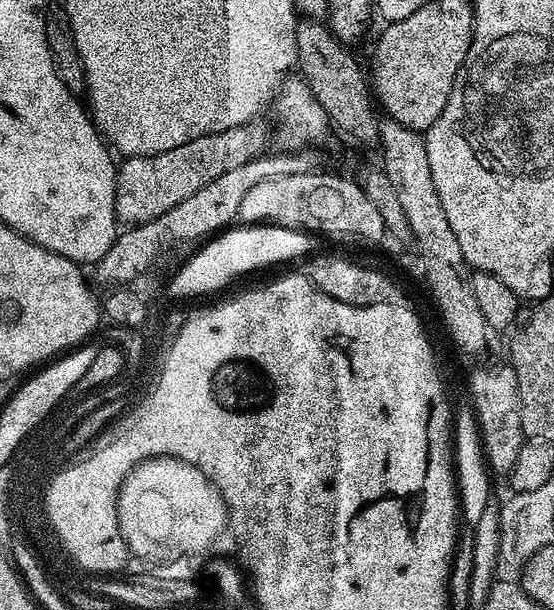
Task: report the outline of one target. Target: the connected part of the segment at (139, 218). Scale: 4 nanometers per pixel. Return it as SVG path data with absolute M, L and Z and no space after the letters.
M254 122L244 127L225 129L221 133L209 133L205 137L193 137L177 149L165 149L156 155L133 155L118 164L115 176L115 217L120 224L148 223L161 213L169 213L173 205L181 205L185 197L193 197L197 189L209 185L209 181L245 165L245 161L257 159L264 152L267 131Z

